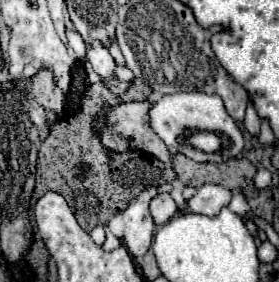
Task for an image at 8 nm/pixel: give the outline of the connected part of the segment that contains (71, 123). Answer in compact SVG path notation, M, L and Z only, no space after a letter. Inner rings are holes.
M102 81L92 83L84 95L80 111L52 125L50 137L42 143L42 149L38 153L36 189L32 193L32 205L46 191L62 193L70 203L70 209L78 217L82 229L88 233L96 225L106 225L118 211L124 211L134 195L140 193L140 187L156 187L156 179L160 187L174 179L174 169L170 165L164 165L146 153L108 153L106 149L102 149L102 143L92 133L92 123L96 121L102 125L102 117L98 113L102 111L104 103L119 105L122 99L114 95ZM80 163L86 163L90 167L84 177L76 177Z

